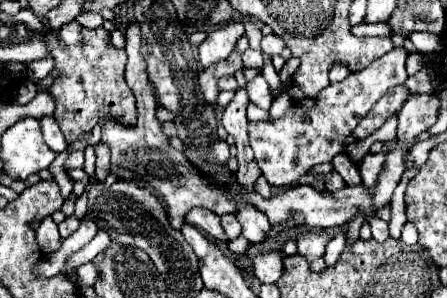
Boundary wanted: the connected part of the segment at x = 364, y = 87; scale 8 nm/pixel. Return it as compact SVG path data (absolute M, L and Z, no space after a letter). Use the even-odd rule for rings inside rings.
M394 48L388 54L384 54L384 58L378 58L376 62L372 62L368 68L364 68L362 72L352 72L350 76L346 76L342 82L338 84L330 84L326 86L322 92L318 92L318 96L314 98L314 106L306 108L302 104L294 104L288 112L284 112L284 116L280 116L278 120L266 120L266 122L252 122L252 150L256 156L256 162L264 174L264 178L268 180L270 186L290 186L296 184L300 176L308 174L316 164L324 164L324 162L332 162L334 156L344 154L344 140L352 134L352 130L358 126L358 122L370 112L370 108L380 100L380 96L384 96L390 88L404 84L406 76L406 62L408 52L404 48Z

